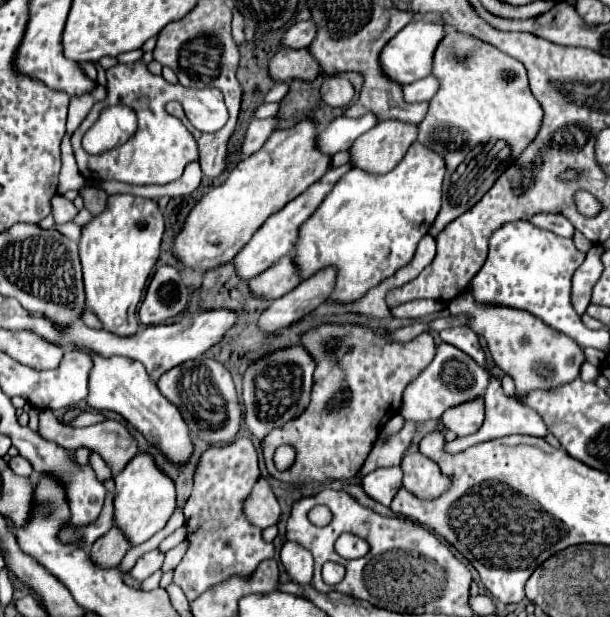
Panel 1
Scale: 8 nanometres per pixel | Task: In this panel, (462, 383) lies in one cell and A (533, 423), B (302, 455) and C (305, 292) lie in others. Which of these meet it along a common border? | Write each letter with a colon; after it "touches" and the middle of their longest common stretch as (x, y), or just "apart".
A: touches (487, 384)
B: touches (416, 378)
C: apart

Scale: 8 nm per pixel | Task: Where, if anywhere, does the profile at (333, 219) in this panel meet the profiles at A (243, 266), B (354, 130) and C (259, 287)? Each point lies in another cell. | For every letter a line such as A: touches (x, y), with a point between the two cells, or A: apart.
A: touches (317, 208)
B: apart
C: touches (297, 267)

